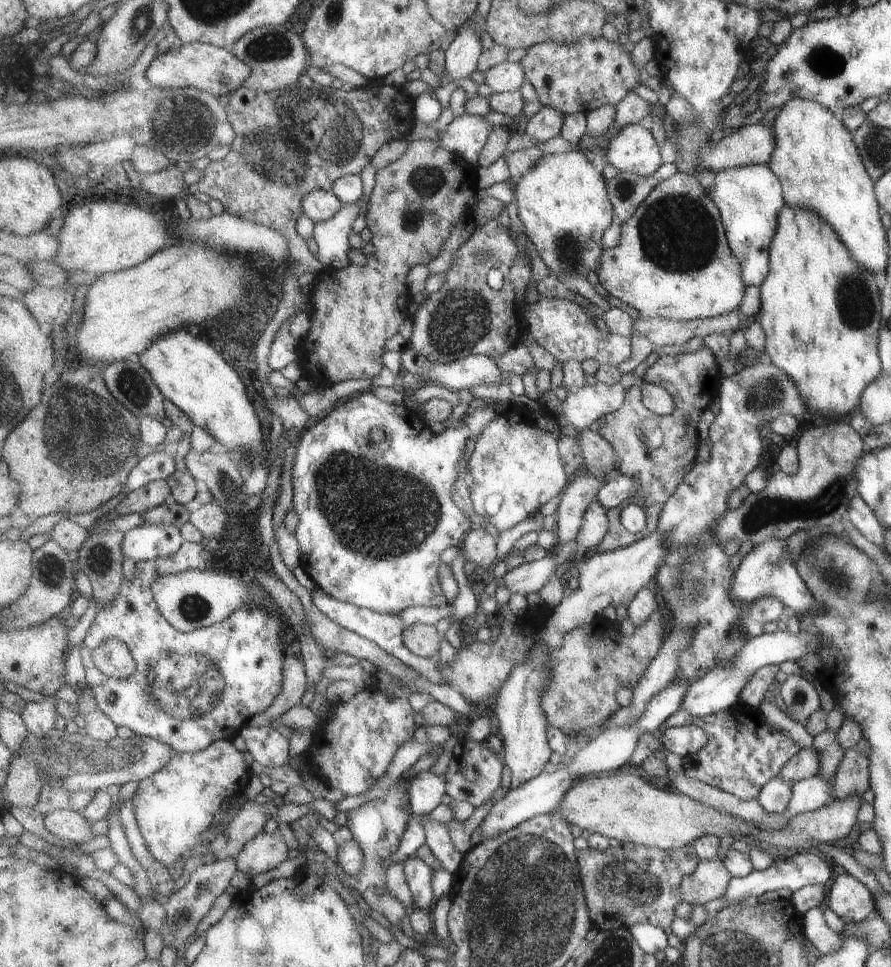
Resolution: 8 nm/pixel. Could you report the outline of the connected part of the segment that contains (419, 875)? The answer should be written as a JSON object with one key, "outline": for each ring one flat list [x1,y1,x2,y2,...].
{"outline":[[416,855,407,858,403,866,414,897,413,909,428,910,431,902,435,900,433,886,431,886,431,880,433,880,433,872,435,870,429,864,425,864]]}

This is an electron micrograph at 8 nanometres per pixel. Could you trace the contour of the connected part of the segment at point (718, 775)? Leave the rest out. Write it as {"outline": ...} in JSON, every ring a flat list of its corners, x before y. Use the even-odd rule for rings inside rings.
{"outline":[[740,703,706,716,693,716,693,712,681,709,661,726,660,731,664,733,673,727,693,724,707,734,707,742,690,759,684,760,682,765,686,776,743,802,756,799,761,788,769,780,775,779,785,764,800,751,797,742,767,723,758,708,749,708]]}

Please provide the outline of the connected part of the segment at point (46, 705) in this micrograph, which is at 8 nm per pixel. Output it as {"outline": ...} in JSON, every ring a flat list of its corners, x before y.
{"outline":[[44,698,38,702,28,702,20,713,27,722,30,733,35,738,49,736,57,722,57,706,53,698]]}

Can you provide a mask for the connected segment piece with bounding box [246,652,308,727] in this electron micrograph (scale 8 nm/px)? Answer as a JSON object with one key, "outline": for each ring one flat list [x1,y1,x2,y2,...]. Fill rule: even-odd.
{"outline":[[297,652,287,654,284,663,285,683,281,690,281,695,263,714,253,716,246,727,269,727,271,720,275,720,283,715,289,714,290,710,299,705,308,685,308,675,305,664,302,662]]}

